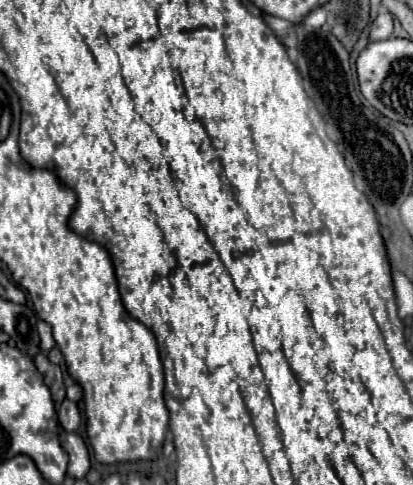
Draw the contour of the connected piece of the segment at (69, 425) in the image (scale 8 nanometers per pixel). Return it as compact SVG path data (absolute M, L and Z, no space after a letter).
M65 398L63 404L61 404L61 408L59 408L59 420L61 420L61 426L63 426L67 432L75 432L75 430L79 428L79 422L81 422L77 404Z

